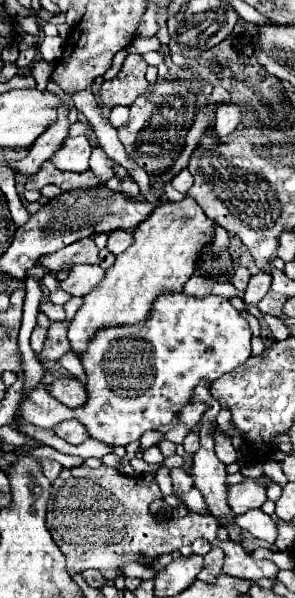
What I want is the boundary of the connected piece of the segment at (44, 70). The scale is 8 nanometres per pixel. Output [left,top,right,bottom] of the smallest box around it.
[33,62,53,88]

